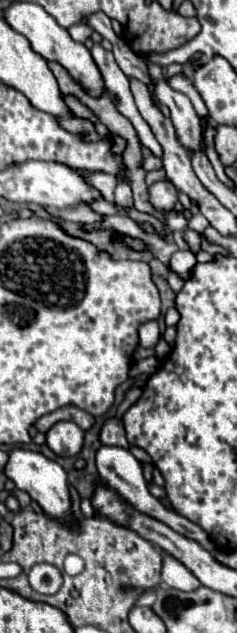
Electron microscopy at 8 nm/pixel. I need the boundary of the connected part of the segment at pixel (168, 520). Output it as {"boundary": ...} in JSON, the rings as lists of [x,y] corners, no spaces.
{"boundary":[[[104,445],[104,447],[96,453],[96,467],[98,467],[100,477],[106,481],[106,485],[112,487],[112,489],[114,489],[128,505],[132,505],[136,511],[140,511],[140,513],[144,513],[144,515],[150,515],[152,519],[162,521],[164,525],[172,527],[176,533],[180,533],[180,535],[196,541],[198,545],[202,545],[206,551],[214,551],[214,549],[216,549],[216,545],[214,545],[212,539],[206,535],[206,531],[202,531],[200,525],[196,525],[196,523],[188,521],[186,517],[178,515],[174,509],[166,509],[156,497],[152,497],[152,493],[148,491],[148,483],[146,483],[146,479],[144,479],[144,475],[142,475],[142,467],[140,467],[138,459],[136,459],[128,449]]]}

